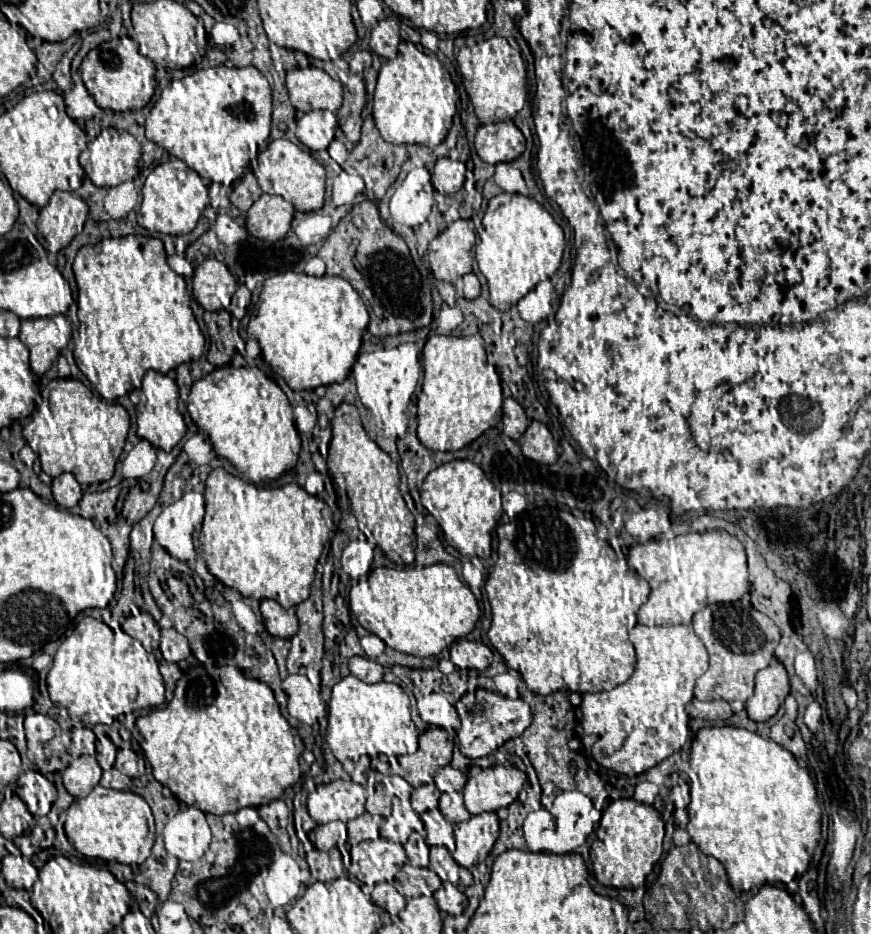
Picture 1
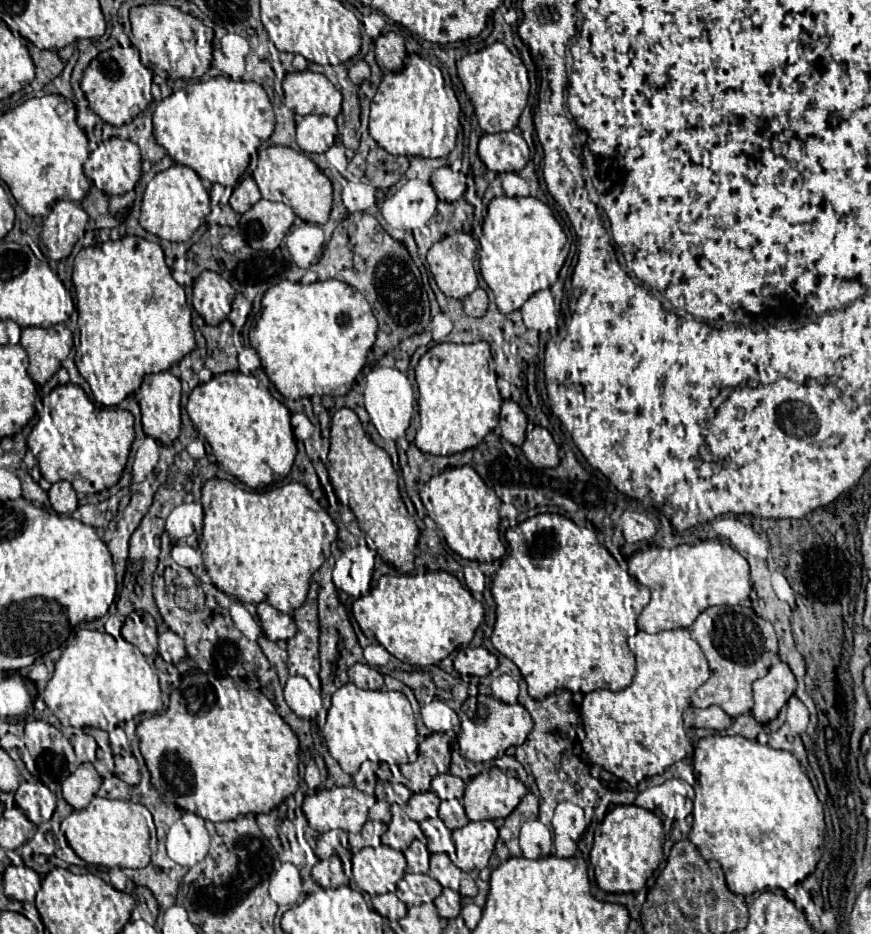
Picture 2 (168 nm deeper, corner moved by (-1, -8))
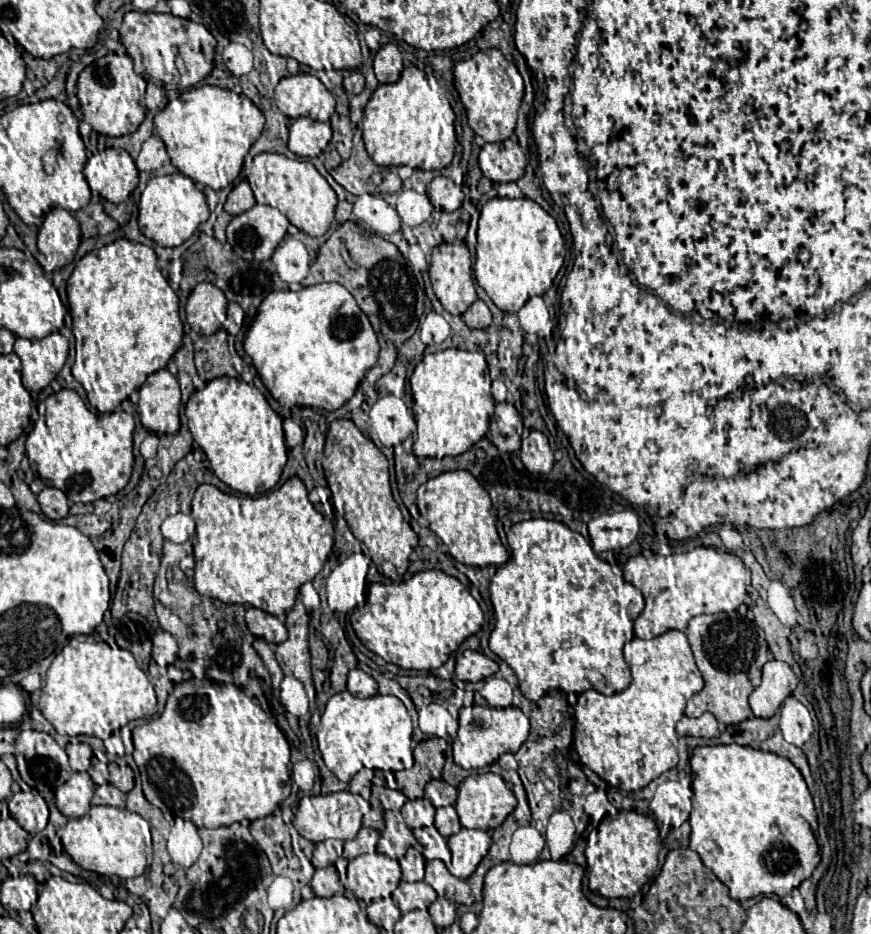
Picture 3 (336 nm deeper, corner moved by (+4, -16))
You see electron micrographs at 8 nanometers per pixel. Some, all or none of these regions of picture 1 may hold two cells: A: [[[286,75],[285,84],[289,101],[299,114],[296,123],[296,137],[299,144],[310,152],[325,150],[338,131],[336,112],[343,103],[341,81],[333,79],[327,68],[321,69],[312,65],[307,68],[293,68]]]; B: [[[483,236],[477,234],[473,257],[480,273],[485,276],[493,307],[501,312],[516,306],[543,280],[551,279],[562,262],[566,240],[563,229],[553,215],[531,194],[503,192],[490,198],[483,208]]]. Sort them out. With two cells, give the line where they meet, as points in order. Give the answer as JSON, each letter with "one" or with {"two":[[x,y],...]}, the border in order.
{"A":{"two":[[335,113],[329,109],[311,109],[299,114]]},"B":"one"}

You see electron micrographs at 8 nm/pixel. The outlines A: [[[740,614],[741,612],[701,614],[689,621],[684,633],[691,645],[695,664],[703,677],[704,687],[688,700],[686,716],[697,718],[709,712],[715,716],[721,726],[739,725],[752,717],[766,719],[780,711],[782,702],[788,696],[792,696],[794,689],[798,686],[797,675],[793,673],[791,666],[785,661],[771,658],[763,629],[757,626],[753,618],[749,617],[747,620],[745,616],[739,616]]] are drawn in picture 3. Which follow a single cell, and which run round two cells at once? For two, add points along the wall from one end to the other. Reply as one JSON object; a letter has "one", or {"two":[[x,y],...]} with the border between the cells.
{"A":{"two":[[771,658],[762,666],[761,679],[750,692],[747,699],[754,716]]}}

